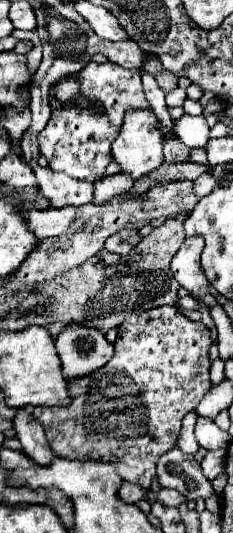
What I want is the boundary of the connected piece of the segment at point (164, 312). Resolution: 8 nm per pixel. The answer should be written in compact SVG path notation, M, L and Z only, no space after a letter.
M161 306L161 308L155 308L155 310L149 310L149 312L141 312L141 314L133 314L133 316L127 316L125 322L119 326L119 336L115 340L115 354L113 358L103 366L99 368L97 372L89 374L89 376L79 376L77 380L69 380L69 398L71 398L71 404L67 406L35 406L35 420L45 428L45 436L49 440L49 446L53 450L55 456L61 456L61 458L69 458L69 460L107 460L107 462L115 462L117 464L117 472L123 480L127 482L133 482L133 484L139 484L141 488L149 490L151 482L157 478L157 460L169 452L169 448L175 448L177 444L177 436L179 436L179 430L181 430L181 420L187 412L193 412L197 408L197 404L201 402L203 394L209 390L209 346L211 346L211 336L209 336L209 330L205 324L201 322L193 322L189 320L187 316L183 316L175 306Z

